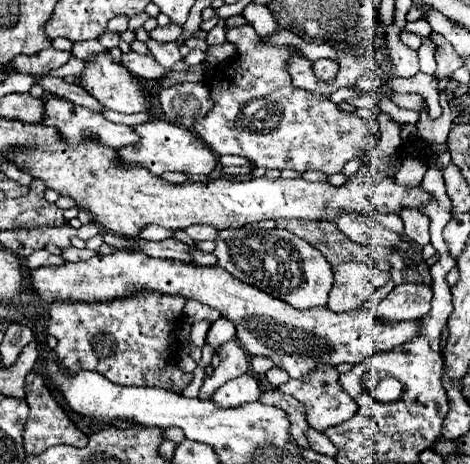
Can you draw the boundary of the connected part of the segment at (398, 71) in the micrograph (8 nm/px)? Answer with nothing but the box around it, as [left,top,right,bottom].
[386,23,419,77]

